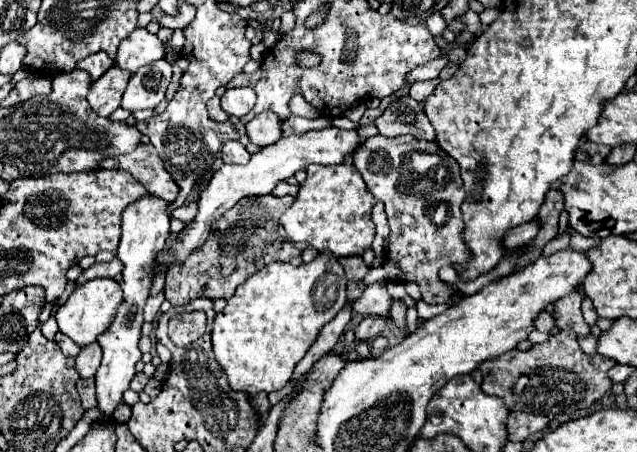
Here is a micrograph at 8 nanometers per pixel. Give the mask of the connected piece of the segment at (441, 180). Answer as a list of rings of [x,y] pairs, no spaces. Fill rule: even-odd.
[[[370,136],[354,152],[354,166],[362,174],[368,190],[374,198],[384,202],[388,224],[390,224],[390,242],[382,266],[370,268],[364,282],[372,284],[380,278],[398,280],[398,282],[416,282],[426,304],[442,304],[452,300],[452,284],[440,280],[438,270],[444,264],[460,264],[468,258],[468,250],[462,240],[462,214],[460,204],[464,202],[464,184],[460,176],[460,166],[450,162],[448,154],[438,146],[438,142],[416,140],[416,136]],[[414,154],[438,154],[442,166],[434,166],[426,172],[420,172],[414,164]]]

